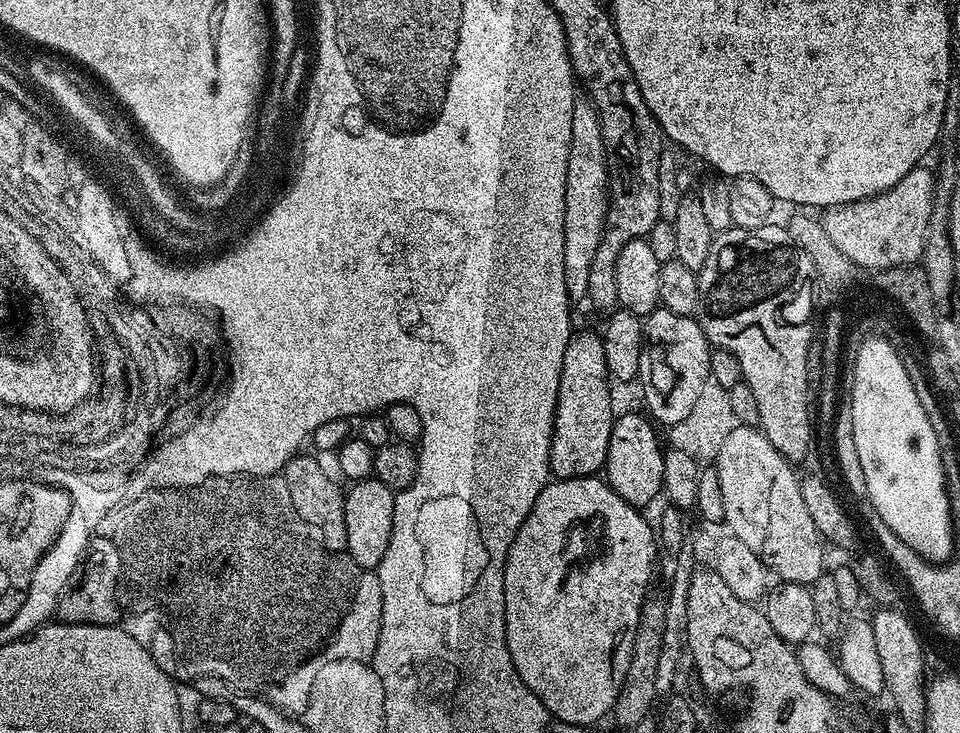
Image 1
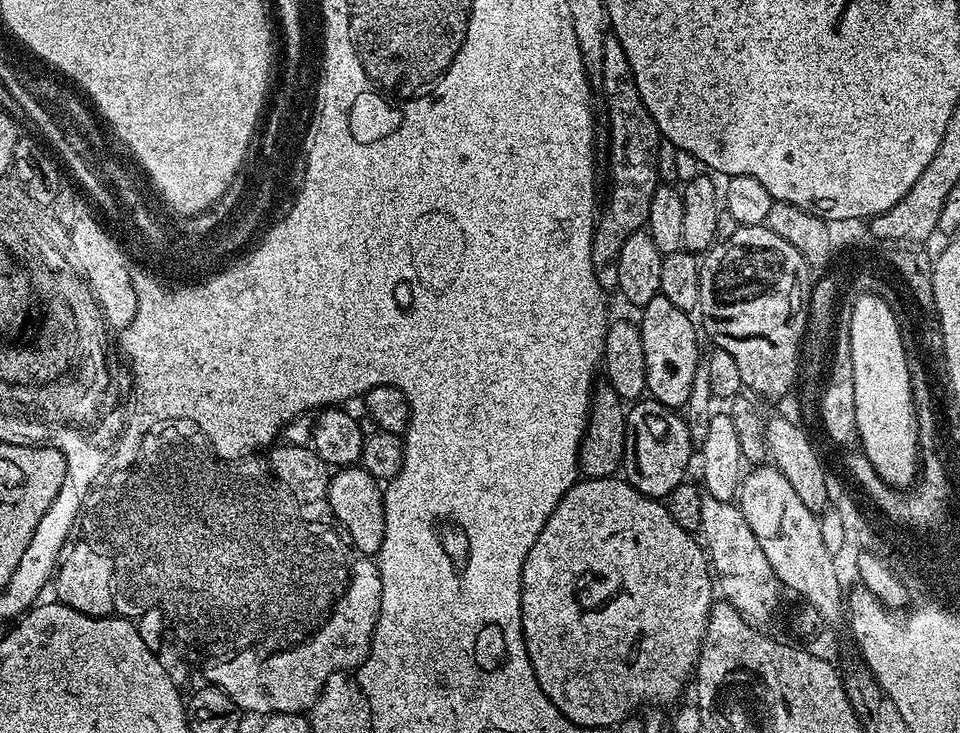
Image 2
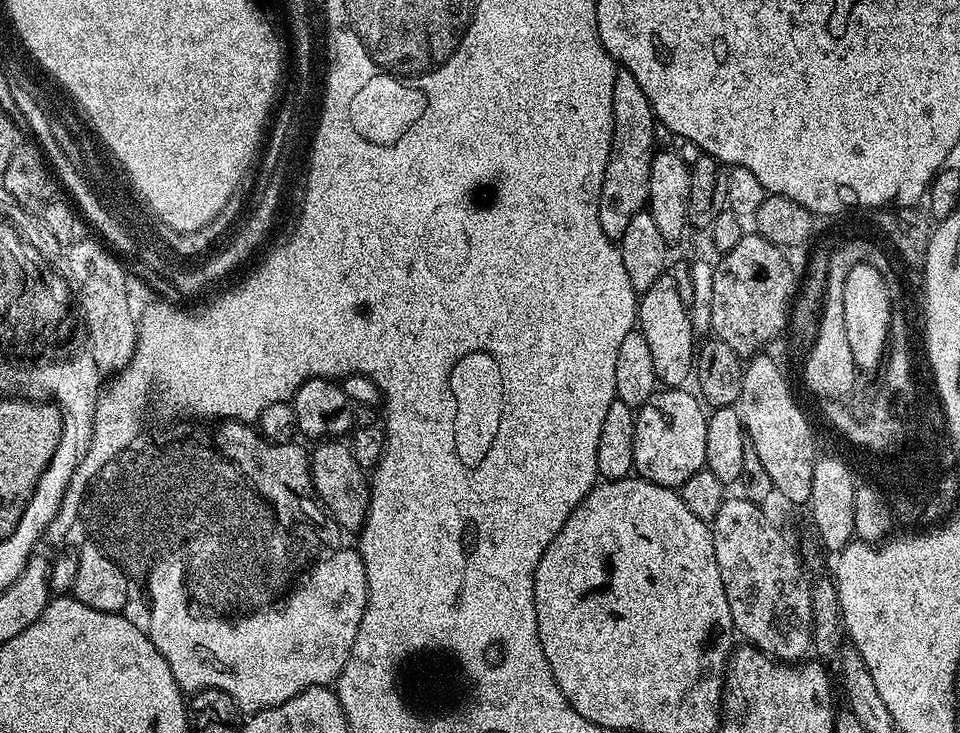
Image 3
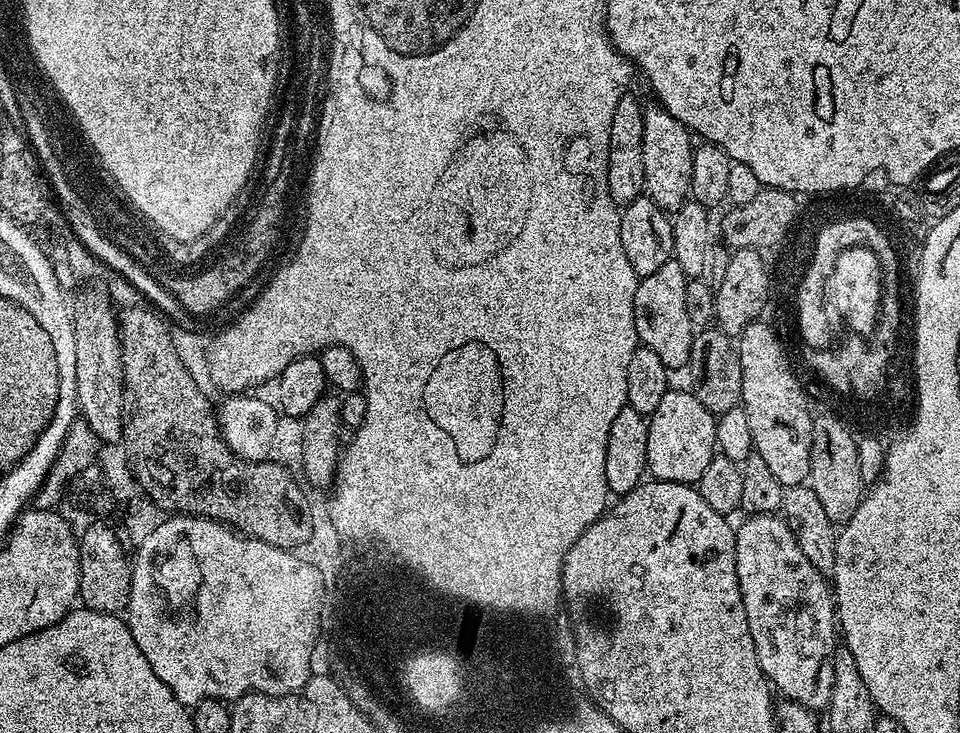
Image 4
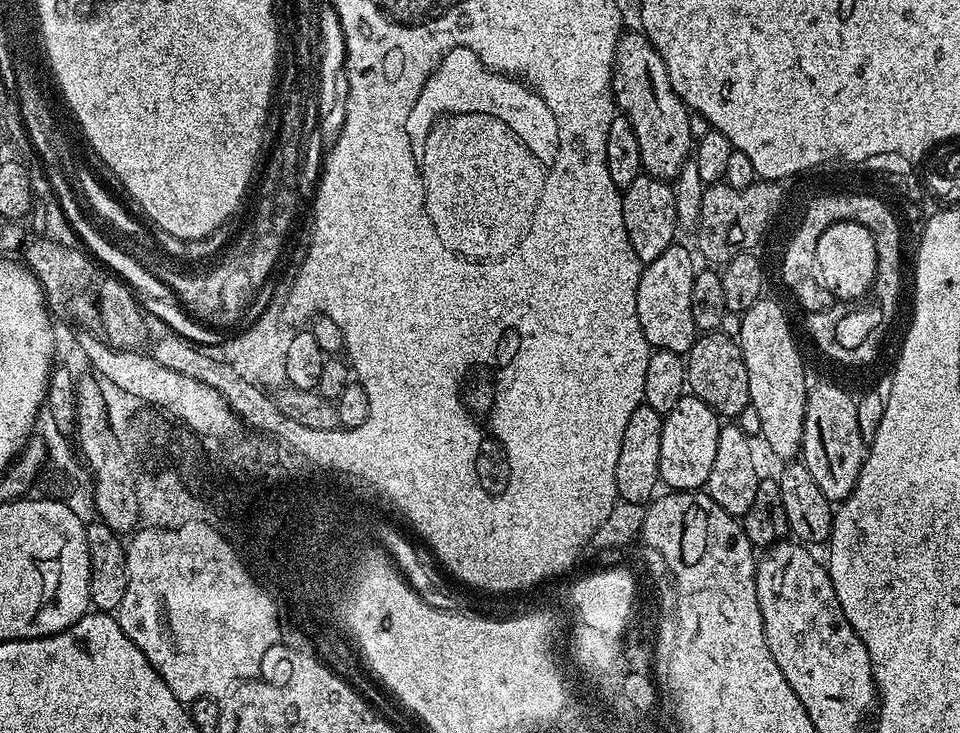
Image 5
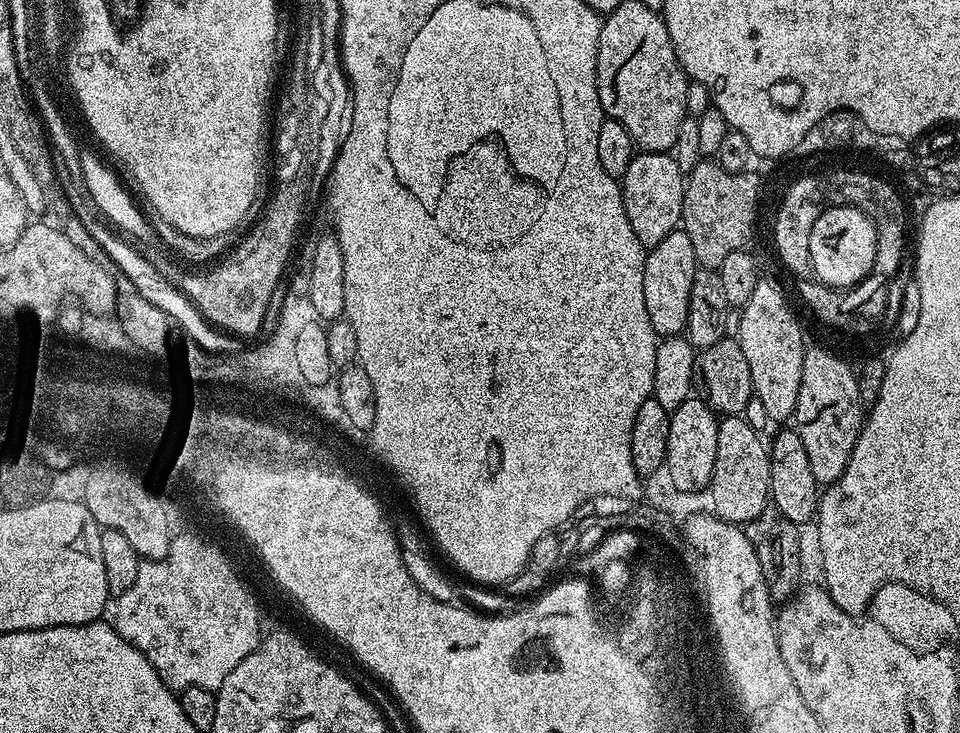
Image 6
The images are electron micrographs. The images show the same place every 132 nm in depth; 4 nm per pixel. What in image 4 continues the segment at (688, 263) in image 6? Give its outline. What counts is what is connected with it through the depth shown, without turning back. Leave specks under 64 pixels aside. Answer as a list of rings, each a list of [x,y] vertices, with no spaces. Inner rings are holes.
[[[670,259],[666,262],[666,266],[654,270],[654,274],[639,277],[637,293],[634,294],[634,326],[637,328],[639,343],[645,348],[654,350],[654,354],[658,354],[658,358],[662,358],[662,362],[670,370],[683,369],[688,363],[692,349],[694,329],[690,322],[690,314],[686,314],[686,282],[688,279],[689,276],[683,272],[676,259]]]

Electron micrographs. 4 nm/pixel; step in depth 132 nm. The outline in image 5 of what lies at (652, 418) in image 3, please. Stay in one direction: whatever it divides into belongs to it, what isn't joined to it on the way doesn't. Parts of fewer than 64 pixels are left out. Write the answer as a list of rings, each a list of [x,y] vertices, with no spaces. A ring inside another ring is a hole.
[[[686,394],[674,406],[674,410],[663,413],[662,454],[660,455],[660,478],[669,489],[677,492],[700,490],[710,478],[710,466],[714,466],[714,453],[718,450],[718,434],[722,423],[706,402],[694,395]]]

